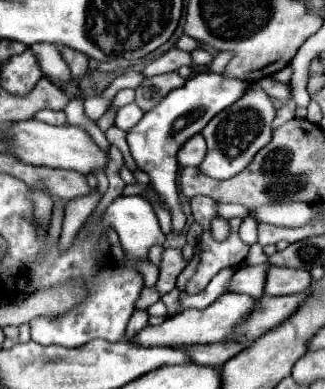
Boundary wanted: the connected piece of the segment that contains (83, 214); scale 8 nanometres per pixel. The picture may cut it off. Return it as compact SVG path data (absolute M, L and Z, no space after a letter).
M95 190L91 194L75 198L73 202L67 202L65 220L63 220L63 232L61 232L61 248L67 248L73 242L75 234L87 222L87 216L93 214L99 200L101 200L101 194Z

